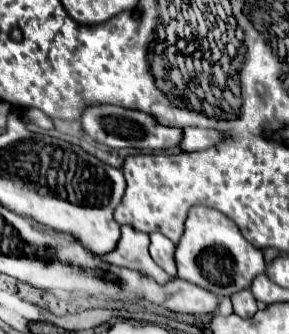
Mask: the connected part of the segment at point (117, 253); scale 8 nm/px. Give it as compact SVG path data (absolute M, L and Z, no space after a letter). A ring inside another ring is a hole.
M126 227L122 231L122 239L118 241L118 247L114 251L110 251L108 255L102 255L100 259L108 261L110 265L116 265L116 267L126 267L126 269L144 273L158 283L172 281L172 277L168 273L164 273L152 261L150 253L148 253L148 243L150 243L150 239L146 233L140 233L132 227Z

